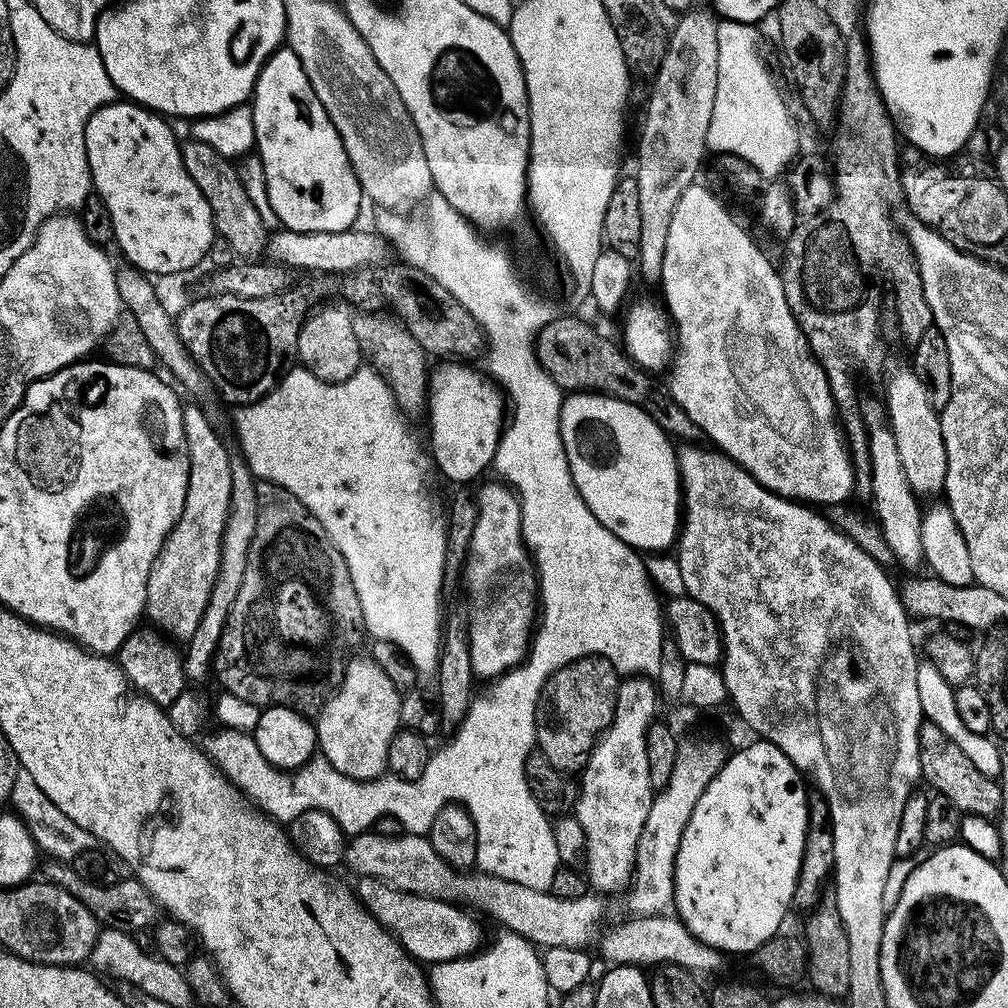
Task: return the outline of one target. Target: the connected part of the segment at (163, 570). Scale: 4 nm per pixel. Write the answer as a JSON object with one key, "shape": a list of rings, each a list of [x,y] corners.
{"shape":[[[192,402],[184,408],[184,447],[188,450],[186,502],[150,570],[144,603],[144,616],[152,619],[151,623],[161,633],[180,642],[190,639],[206,610],[206,602],[218,578],[222,534],[230,510],[229,449],[216,437],[211,422],[199,407],[203,408]]]}

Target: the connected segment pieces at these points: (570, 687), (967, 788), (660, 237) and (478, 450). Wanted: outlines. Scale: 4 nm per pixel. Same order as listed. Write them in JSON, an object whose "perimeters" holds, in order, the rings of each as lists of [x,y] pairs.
{"perimeters":[[[[605,656],[562,666],[549,676],[536,703],[536,748],[560,773],[579,773],[608,725],[616,705],[618,673]]],[[[927,722],[920,726],[920,774],[923,783],[928,783],[935,795],[944,796],[961,814],[992,818],[1001,811],[1000,803],[1004,796],[996,785],[997,781],[982,774],[982,770],[978,770],[978,766],[974,766],[974,762],[962,754],[958,742],[942,734],[938,726]]],[[[693,6],[679,17],[676,29],[666,40],[660,67],[651,77],[652,89],[648,92],[648,105],[644,108],[644,121],[640,124],[640,141],[636,144],[636,169],[638,182],[638,207],[642,209],[642,234],[638,253],[638,272],[652,282],[662,274],[662,254],[666,252],[666,233],[670,228],[670,214],[678,206],[686,186],[697,183],[704,152],[708,148],[710,114],[714,114],[714,94],[718,94],[718,20],[711,11]]],[[[444,362],[440,369],[433,371],[430,376],[430,387],[428,389],[428,399],[426,401],[426,413],[428,412],[428,424],[432,427],[432,456],[436,459],[436,464],[440,467],[440,472],[448,480],[453,480],[454,483],[460,484],[456,486],[468,486],[471,480],[476,480],[484,471],[493,467],[496,458],[496,447],[500,441],[500,433],[506,427],[506,397],[499,387],[487,375],[484,376],[476,368],[471,368],[473,365],[468,362]]]]}

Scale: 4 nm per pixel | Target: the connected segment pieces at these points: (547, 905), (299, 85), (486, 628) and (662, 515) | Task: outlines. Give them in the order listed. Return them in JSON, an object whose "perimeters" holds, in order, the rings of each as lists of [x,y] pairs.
{"perimeters":[[[[373,830],[361,832],[345,843],[343,863],[348,864],[349,870],[356,872],[357,877],[378,878],[383,884],[410,896],[449,902],[465,900],[460,902],[465,905],[473,904],[474,907],[489,912],[505,929],[517,932],[541,949],[554,946],[587,949],[588,943],[597,939],[596,927],[604,916],[605,897],[600,894],[589,894],[577,900],[563,900],[553,896],[551,891],[522,886],[518,882],[502,880],[497,876],[458,874],[457,869],[449,866],[436,853],[428,836],[403,834],[384,837]]],[[[281,46],[269,56],[250,97],[255,151],[264,173],[270,206],[283,227],[299,232],[346,231],[360,216],[360,183],[346,158],[338,130],[306,78],[298,55]]],[[[503,482],[488,484],[476,496],[478,520],[474,522],[474,538],[468,547],[466,575],[462,588],[468,591],[468,645],[473,677],[495,678],[515,668],[528,654],[528,645],[534,635],[534,621],[538,616],[538,577],[530,553],[524,547],[520,526],[520,499]]],[[[573,392],[565,395],[562,402],[560,433],[574,486],[582,502],[590,506],[590,514],[594,514],[610,534],[644,554],[671,549],[677,543],[682,527],[682,489],[676,461],[678,448],[646,410],[602,392]]]]}

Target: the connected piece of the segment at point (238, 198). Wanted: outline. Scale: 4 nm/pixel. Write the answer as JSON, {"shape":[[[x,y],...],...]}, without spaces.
{"shape":[[[191,138],[181,143],[180,153],[186,166],[186,174],[194,178],[194,186],[202,190],[202,198],[206,198],[210,206],[215,235],[227,240],[237,257],[259,257],[266,248],[266,226],[242,186],[237,165],[229,157],[218,154],[214,146],[206,146],[206,142]]]}

